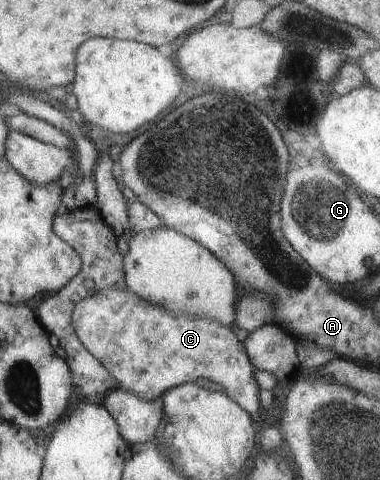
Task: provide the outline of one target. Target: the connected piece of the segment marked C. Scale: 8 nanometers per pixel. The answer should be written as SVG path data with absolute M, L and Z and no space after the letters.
M118 286L106 288L81 301L73 311L73 323L87 350L108 368L109 374L119 383L117 387L136 392L143 400L154 399L171 387L194 382L200 377L220 384L221 392L248 415L254 415L258 411L259 388L253 376L254 369L248 361L242 342L235 336L235 328L221 326L212 320L192 319L182 315L172 317L160 307L144 303L126 287Z

